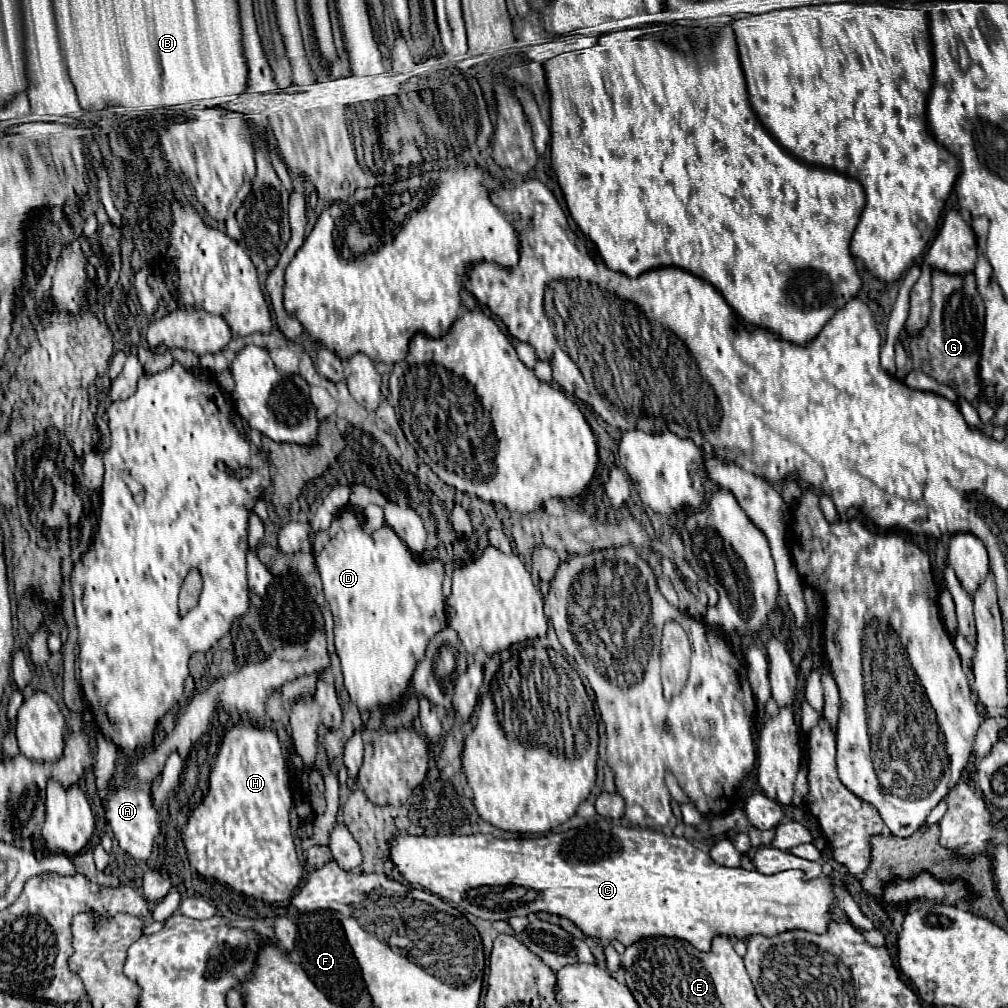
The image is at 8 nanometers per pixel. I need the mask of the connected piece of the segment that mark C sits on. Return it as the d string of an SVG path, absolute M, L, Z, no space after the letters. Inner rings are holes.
M597 817L587 827L529 839L497 839L493 835L397 835L391 843L391 861L411 885L435 893L443 901L463 907L481 919L507 921L515 915L547 911L567 917L589 937L597 937L603 943L615 939L625 947L647 937L671 937L687 941L699 951L709 951L717 935L747 939L751 935L771 937L793 929L825 933L835 907L831 875L805 879L805 873L799 869L763 875L741 867L717 865L685 837L665 835L647 827L613 825L603 817Z

